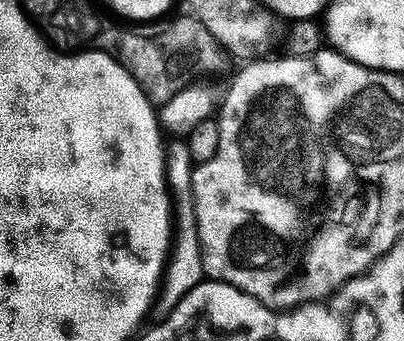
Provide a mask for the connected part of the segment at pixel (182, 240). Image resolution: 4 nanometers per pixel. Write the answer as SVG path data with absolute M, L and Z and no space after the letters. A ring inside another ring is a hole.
M178 140L171 144L174 145L169 145L166 151L166 187L170 189L172 205L172 251L152 309L153 315L158 315L158 318L165 318L184 298L184 294L197 285L194 276L199 276L198 259L202 257L196 230L196 202L192 198L192 174L196 165L192 154L188 154L185 141Z

